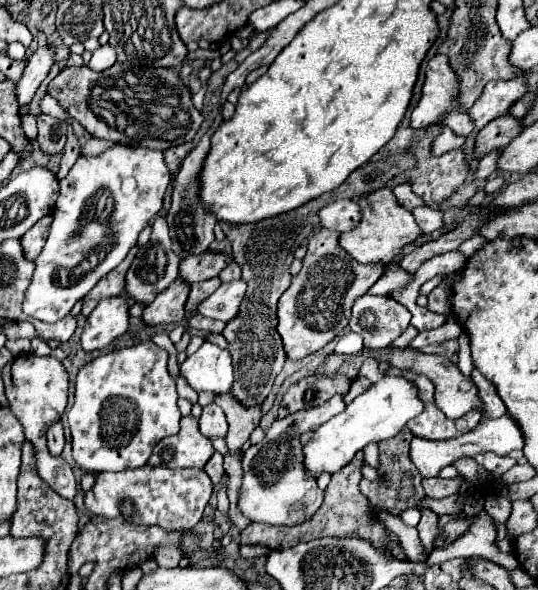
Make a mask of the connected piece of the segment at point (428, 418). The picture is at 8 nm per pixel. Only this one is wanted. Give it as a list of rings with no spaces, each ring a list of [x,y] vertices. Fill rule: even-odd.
[[[416,376],[414,384],[420,390],[420,398],[424,402],[424,412],[408,422],[408,428],[414,436],[428,440],[452,440],[454,436],[462,436],[480,422],[480,412],[468,412],[458,420],[448,420],[442,410],[436,408],[434,402],[434,384],[426,376]]]

